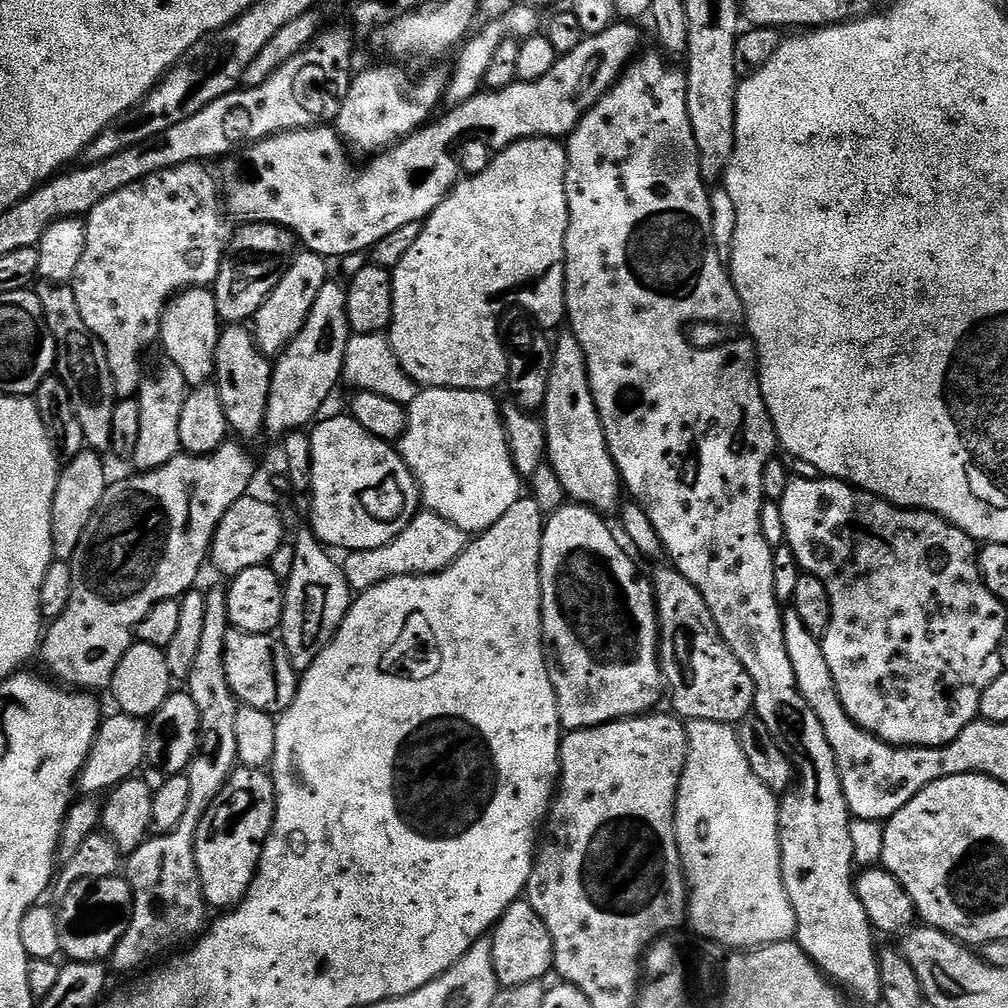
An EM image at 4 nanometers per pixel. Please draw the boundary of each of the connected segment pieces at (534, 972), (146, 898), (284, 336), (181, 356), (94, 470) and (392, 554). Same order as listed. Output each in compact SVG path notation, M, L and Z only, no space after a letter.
M521 898L513 902L497 922L490 936L494 950L494 974L500 988L526 986L526 982L543 981L548 973L553 971L554 942L550 938L550 930L542 918Z
M209 591L207 598L206 630L202 630L198 658L194 658L194 666L186 681L186 690L190 698L194 698L194 706L198 706L200 715L200 751L186 773L190 782L190 806L186 806L186 814L182 814L182 822L178 822L174 830L153 835L127 857L126 879L132 888L132 921L110 957L115 971L117 968L120 972L132 972L158 959L163 952L171 953L195 941L210 920L210 909L204 903L202 882L198 878L194 842L210 802L218 798L222 786L226 786L238 767L238 741L234 734L238 701L230 690L224 661L226 638L230 631L228 597L223 591Z
M304 250L291 257L290 263L280 275L278 286L270 290L266 302L256 311L254 317L254 335L256 347L265 356L272 358L284 351L293 338L306 326L306 318L310 318L310 310L314 310L314 301L318 298L318 290L329 283L329 261L323 256Z
M186 288L176 293L164 309L160 323L159 343L172 359L175 371L188 384L189 389L200 388L216 375L216 351L222 331L215 291L208 288Z
M85 450L59 469L60 477L52 503L52 554L57 561L71 561L78 550L78 544L82 542L82 534L86 534L86 528L96 517L98 506L110 483L108 472L104 469L104 459L101 453Z
M421 511L386 546L366 550L365 552L347 553L342 560L346 582L353 593L359 594L389 580L391 576L433 576L436 572L450 567L464 553L470 543L469 533L458 526L446 522L438 514Z

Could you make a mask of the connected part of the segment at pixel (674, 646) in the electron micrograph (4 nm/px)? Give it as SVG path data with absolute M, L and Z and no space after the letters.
M675 567L660 568L651 573L652 591L656 593L656 620L660 623L660 674L664 677L667 695L672 695L675 715L685 721L701 720L702 722L718 722L719 724L739 725L753 715L754 682L750 674L738 662L724 639L720 636L718 626L702 598L702 594Z

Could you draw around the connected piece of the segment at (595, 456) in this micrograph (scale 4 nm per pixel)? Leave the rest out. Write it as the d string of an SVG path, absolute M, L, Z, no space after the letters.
M565 334L554 340L553 366L547 369L546 398L542 409L542 423L544 425L544 442L546 445L546 460L552 465L554 474L558 474L558 482L562 482L562 490L569 501L583 504L586 508L593 508L601 514L615 513L621 507L622 481L620 471L612 456L608 453L608 443L604 437L604 427L596 409L596 403L590 390L588 381L588 367L582 346L578 338Z

